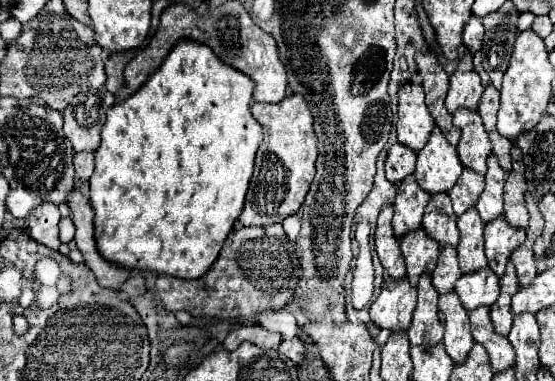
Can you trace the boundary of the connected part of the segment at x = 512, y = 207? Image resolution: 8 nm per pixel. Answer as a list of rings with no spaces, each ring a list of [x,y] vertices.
[[[517,145],[511,149],[511,159],[513,159],[513,169],[507,175],[505,181],[505,221],[509,225],[515,225],[517,229],[527,229],[529,225],[529,213],[525,209],[525,177],[523,177],[523,161],[521,161],[521,151]]]

